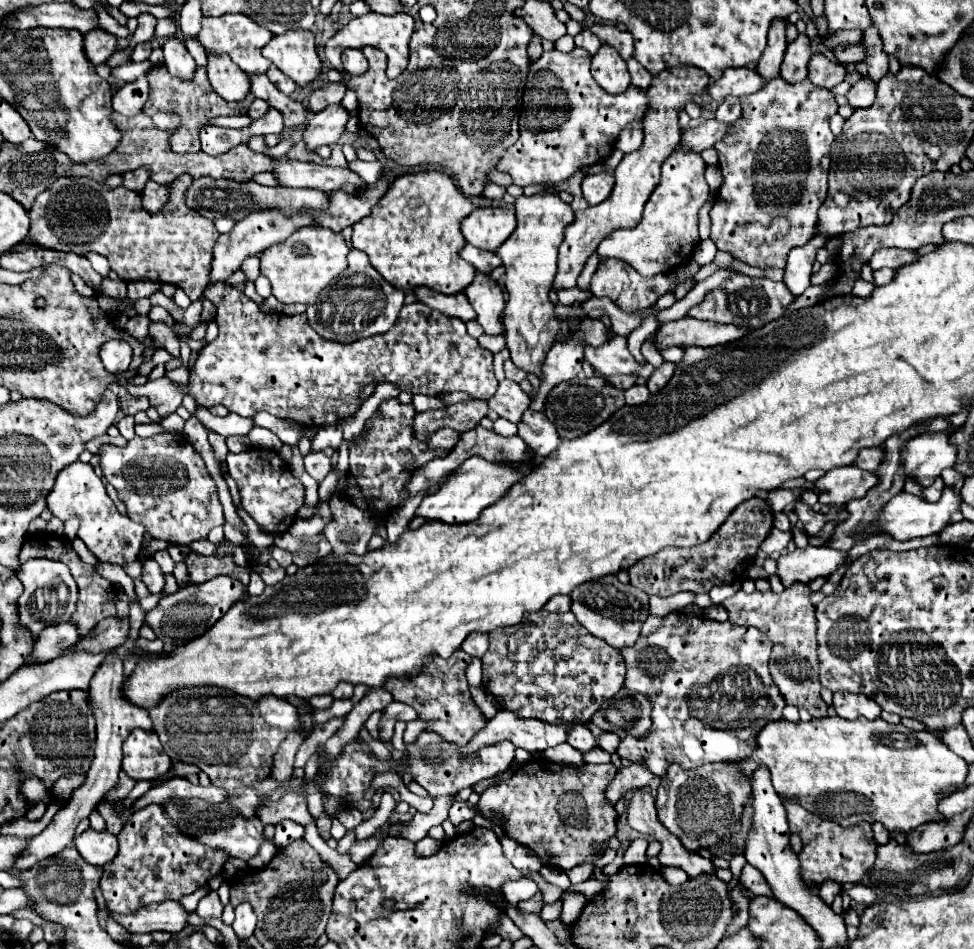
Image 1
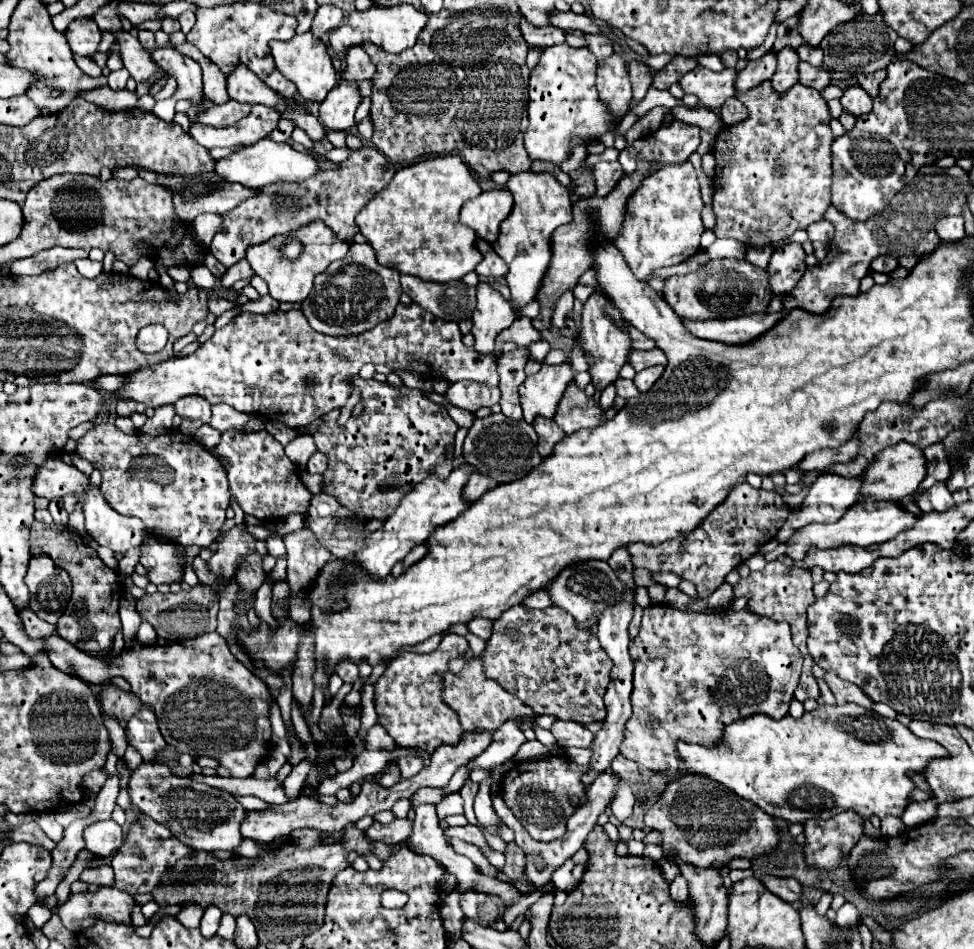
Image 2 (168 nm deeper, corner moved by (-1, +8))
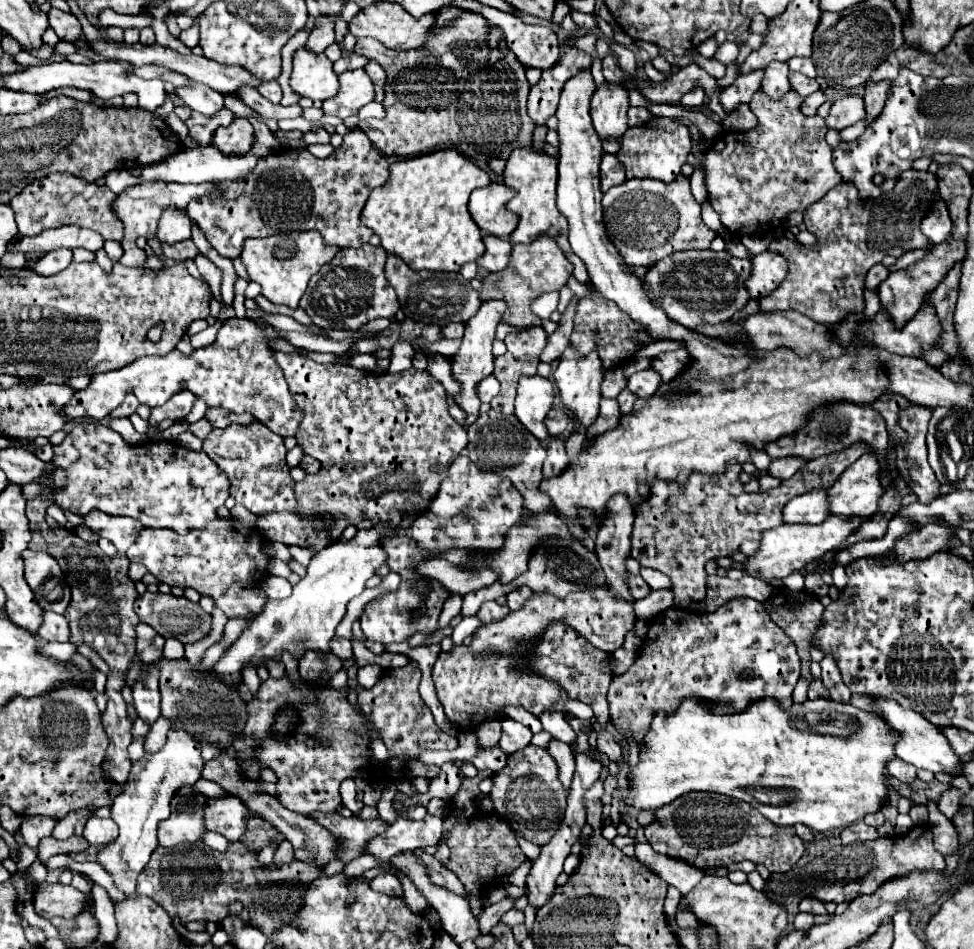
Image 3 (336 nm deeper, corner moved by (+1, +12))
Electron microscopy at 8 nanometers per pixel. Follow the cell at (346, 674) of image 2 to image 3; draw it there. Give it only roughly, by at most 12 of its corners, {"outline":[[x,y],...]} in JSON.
{"outline":[[333,638],[331,652],[341,660],[353,656],[349,638]]}

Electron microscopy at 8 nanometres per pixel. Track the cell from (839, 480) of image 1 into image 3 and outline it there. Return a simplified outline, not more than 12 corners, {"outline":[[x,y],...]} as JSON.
{"outline":[[825,490],[789,500],[785,524],[821,524],[829,516]]}

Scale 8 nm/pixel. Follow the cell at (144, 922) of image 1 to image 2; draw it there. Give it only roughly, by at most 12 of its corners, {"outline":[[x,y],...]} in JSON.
{"outline":[[109,886],[71,894],[59,908],[65,928],[81,932],[95,918],[131,926],[137,902]]}

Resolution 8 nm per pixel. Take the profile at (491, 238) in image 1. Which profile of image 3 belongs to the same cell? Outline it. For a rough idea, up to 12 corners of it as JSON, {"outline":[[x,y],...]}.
{"outline":[[505,184],[473,190],[469,212],[485,232],[507,238],[519,216]]}

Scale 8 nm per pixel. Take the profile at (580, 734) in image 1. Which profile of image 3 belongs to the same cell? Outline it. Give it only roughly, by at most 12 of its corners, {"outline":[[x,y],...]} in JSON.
{"outline":[[561,712],[539,716],[543,730],[565,744],[575,742],[575,732]]}

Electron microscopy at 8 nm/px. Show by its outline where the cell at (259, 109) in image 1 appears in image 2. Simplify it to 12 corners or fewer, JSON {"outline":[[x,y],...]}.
{"outline":[[237,100],[199,112],[201,124],[233,126],[251,112]]}

